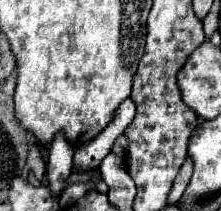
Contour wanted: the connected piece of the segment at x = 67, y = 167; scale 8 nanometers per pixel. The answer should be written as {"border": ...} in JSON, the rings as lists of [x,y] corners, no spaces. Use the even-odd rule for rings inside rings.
{"border":[[[57,134],[51,140],[49,146],[49,160],[47,160],[47,176],[49,176],[49,186],[57,194],[61,194],[65,180],[69,178],[73,170],[73,144],[67,142],[63,134]]]}

